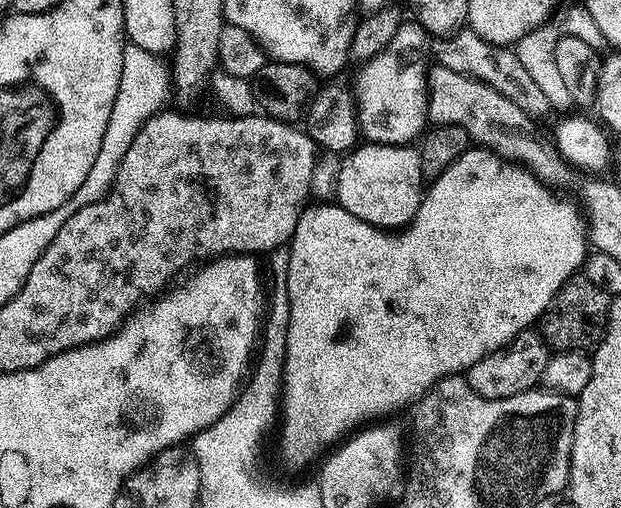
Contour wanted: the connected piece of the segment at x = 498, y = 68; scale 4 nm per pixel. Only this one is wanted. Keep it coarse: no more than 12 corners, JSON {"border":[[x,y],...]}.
{"border":[[461,29],[437,38],[439,66],[490,85],[525,116],[546,96],[511,46]]}

